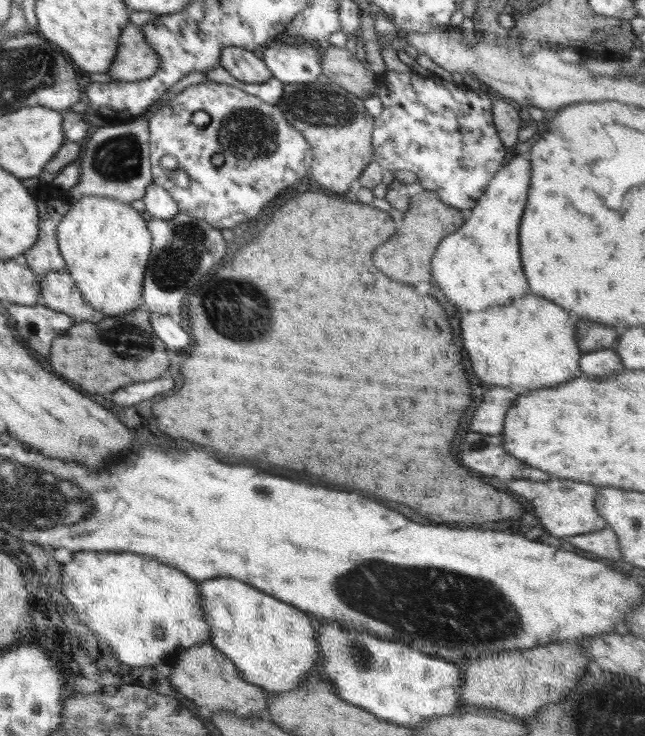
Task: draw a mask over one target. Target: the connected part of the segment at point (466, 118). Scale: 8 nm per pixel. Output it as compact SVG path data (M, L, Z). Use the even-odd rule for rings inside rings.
M388 71L386 74L382 74L377 79L377 94L380 96L382 105L384 105L381 114L374 118L374 126L372 132L372 148L373 148L373 160L377 161L384 170L390 170L395 172L396 170L410 170L416 174L419 179L419 183L426 190L436 191L436 194L441 198L441 201L450 205L451 207L460 209L467 213L473 206L476 206L478 200L484 194L490 179L496 175L496 172L504 165L504 156L508 150L504 147L502 139L498 136L497 128L493 121L493 110L491 100L486 90L482 90L481 87L470 87L465 85L458 85L449 83L438 75L430 77L422 77L414 72L393 72Z

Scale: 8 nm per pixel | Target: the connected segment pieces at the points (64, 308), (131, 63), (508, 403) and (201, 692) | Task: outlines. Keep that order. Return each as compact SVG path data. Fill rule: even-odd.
M66 268L50 271L40 277L40 301L48 308L58 312L65 312L74 318L75 323L100 323L108 317L86 303L80 289L76 287L72 275Z
M129 24L122 28L118 53L108 70L113 81L133 83L151 78L161 66L160 56L146 41L142 25Z
M512 387L492 388L488 394L484 394L484 402L470 420L470 430L482 434L502 434L506 412L512 408L520 393L514 392Z
M211 641L182 649L173 661L168 661L167 664L172 668L169 680L171 686L198 706L204 706L204 708L207 706L211 714L228 711L244 718L264 716L268 707L266 699L269 692L246 682L235 664L214 647Z

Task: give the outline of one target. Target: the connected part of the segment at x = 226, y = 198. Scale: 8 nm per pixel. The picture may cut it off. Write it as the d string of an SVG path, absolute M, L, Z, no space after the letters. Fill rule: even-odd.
M210 79L190 85L176 94L149 118L148 132L153 183L172 195L178 204L179 212L205 220L217 229L236 230L242 222L256 218L262 208L285 192L288 186L309 175L312 166L312 148L304 140L302 133L286 122L280 108L276 108L274 104L266 104L261 98L238 87ZM200 110L210 116L210 123L206 126L195 126L192 123L191 116ZM218 153L225 158L224 164L219 167L211 162L213 154Z

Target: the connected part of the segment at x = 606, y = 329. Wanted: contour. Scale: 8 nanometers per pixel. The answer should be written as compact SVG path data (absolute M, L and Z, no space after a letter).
M582 320L576 324L576 336L578 336L578 349L587 353L600 349L610 349L616 345L618 331L612 326L602 326L590 320Z

